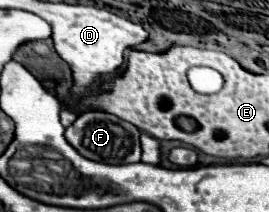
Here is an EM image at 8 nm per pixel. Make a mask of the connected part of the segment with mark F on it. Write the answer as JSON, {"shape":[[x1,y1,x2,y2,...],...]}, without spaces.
{"shape":[[88,110,70,128,66,128,64,136,84,158,106,162,106,164,140,162,140,130,132,126,130,122,116,118,114,114,100,112,100,110]]}

